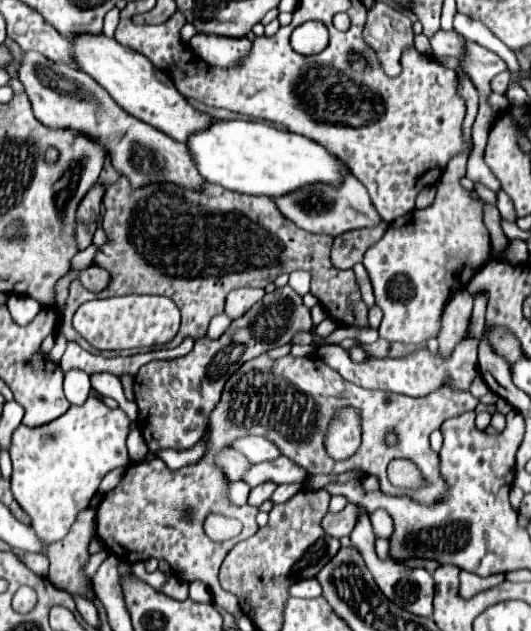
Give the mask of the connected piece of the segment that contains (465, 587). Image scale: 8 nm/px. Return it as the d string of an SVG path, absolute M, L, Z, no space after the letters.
M462 571L460 573L460 587L458 587L458 595L462 599L470 599L474 595L478 595L480 591L488 591L492 587L504 582L504 574L497 573L496 575L490 575L488 577L478 577L474 573L468 573L468 571Z

